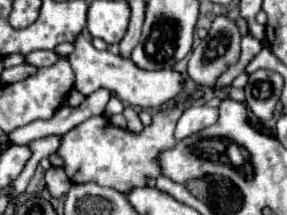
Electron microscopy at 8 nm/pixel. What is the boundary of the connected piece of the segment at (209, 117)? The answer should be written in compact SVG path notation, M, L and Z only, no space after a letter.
M206 104L202 106L190 106L184 110L176 124L176 140L186 138L188 134L196 134L208 126L212 126L218 120L218 108L210 108Z

